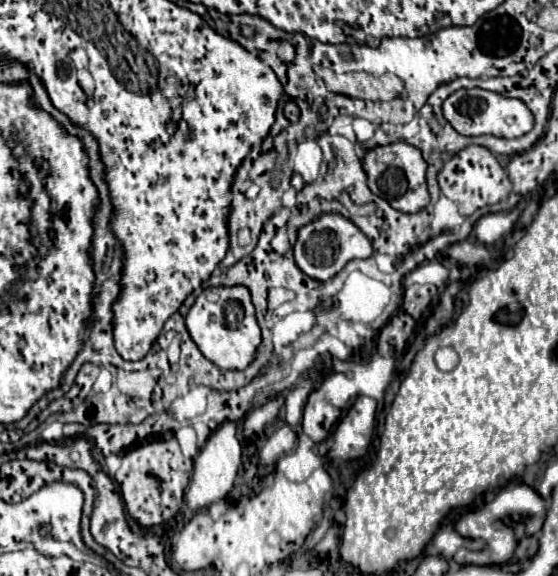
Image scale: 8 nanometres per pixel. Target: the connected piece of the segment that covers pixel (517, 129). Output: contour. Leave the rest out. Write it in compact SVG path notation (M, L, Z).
M458 89L444 101L444 117L460 135L498 135L498 137L520 137L534 125L534 117L528 107L510 97L502 97L494 91L484 89Z

